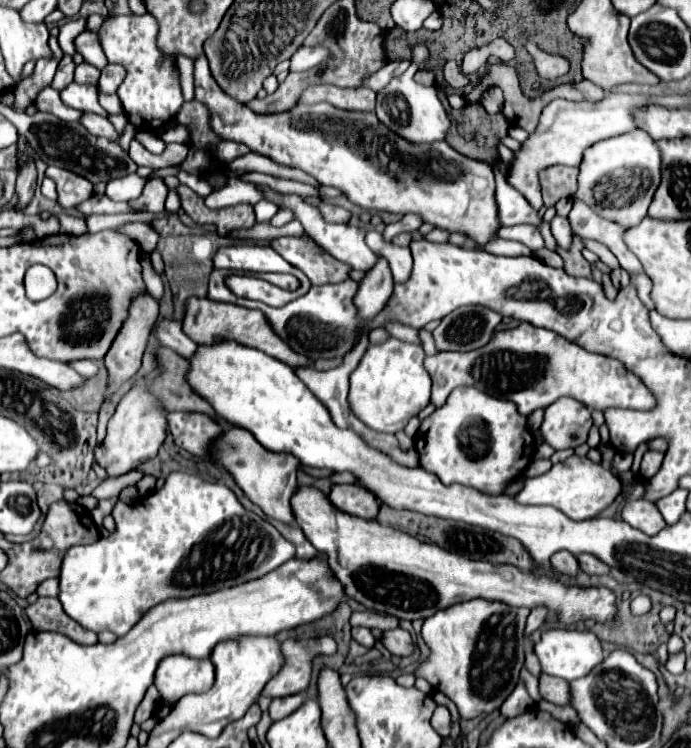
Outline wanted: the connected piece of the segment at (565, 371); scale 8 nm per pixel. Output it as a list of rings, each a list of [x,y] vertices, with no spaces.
[[[527,322],[497,332],[495,338],[479,350],[439,352],[435,356],[427,356],[425,368],[433,378],[431,404],[437,408],[445,404],[447,396],[457,386],[473,386],[495,398],[511,400],[517,404],[519,414],[523,416],[529,416],[537,408],[547,408],[551,402],[563,396],[571,396],[589,410],[599,412],[605,412],[607,408],[647,412],[657,408],[657,398],[651,394],[651,390],[619,360],[587,352],[553,330],[535,328]]]

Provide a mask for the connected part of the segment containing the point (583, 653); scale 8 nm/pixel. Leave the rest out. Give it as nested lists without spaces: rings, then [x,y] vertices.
[[[555,628],[555,630],[543,630],[541,640],[535,644],[535,654],[541,662],[541,670],[549,676],[563,678],[567,682],[573,682],[577,678],[587,676],[595,666],[603,662],[601,642],[599,638],[589,630],[567,630],[567,628]]]

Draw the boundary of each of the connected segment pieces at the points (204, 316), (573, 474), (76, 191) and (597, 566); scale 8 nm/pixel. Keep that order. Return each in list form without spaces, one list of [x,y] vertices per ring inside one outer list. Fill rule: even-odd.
[[[191,298],[187,302],[187,310],[185,310],[185,320],[183,320],[183,332],[199,346],[213,346],[225,340],[235,340],[243,346],[251,346],[257,348],[281,362],[285,362],[291,368],[301,368],[301,366],[313,366],[313,362],[291,350],[287,346],[287,342],[283,342],[275,330],[271,330],[271,324],[267,322],[267,318],[263,318],[263,314],[259,310],[247,310],[235,304],[225,304],[225,302],[213,302],[209,298]]]
[[[571,456],[565,462],[551,466],[549,472],[537,478],[525,478],[525,486],[519,494],[515,494],[515,502],[519,504],[549,504],[561,510],[571,520],[589,520],[595,518],[601,510],[605,510],[621,492],[621,482],[601,464],[591,462],[589,458]]]
[[[49,166],[45,174],[57,184],[59,204],[61,204],[65,210],[75,208],[77,204],[81,204],[83,200],[87,200],[87,198],[93,194],[93,184],[87,182],[87,178],[77,176],[77,174],[73,174],[73,172],[69,172],[69,170]]]
[[[579,554],[577,560],[579,560],[579,568],[587,574],[609,574],[609,566],[593,554]]]

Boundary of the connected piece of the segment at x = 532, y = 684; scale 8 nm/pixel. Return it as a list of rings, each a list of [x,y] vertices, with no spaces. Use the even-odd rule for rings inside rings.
[[[525,667],[522,668],[519,679],[525,684],[525,687],[530,697],[535,702],[539,702],[542,698],[539,693],[538,679],[533,676]]]

